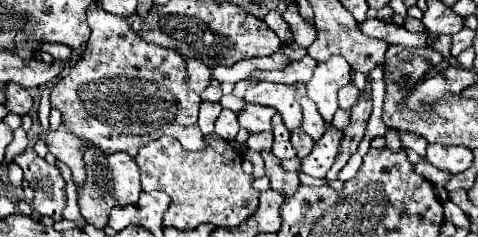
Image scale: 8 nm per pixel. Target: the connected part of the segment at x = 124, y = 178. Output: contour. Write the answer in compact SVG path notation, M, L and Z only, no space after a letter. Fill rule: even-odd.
M119 151L107 157L109 167L113 171L113 183L115 183L115 197L119 199L119 205L131 205L139 199L141 183L139 183L139 167L135 159L131 159L127 153Z

